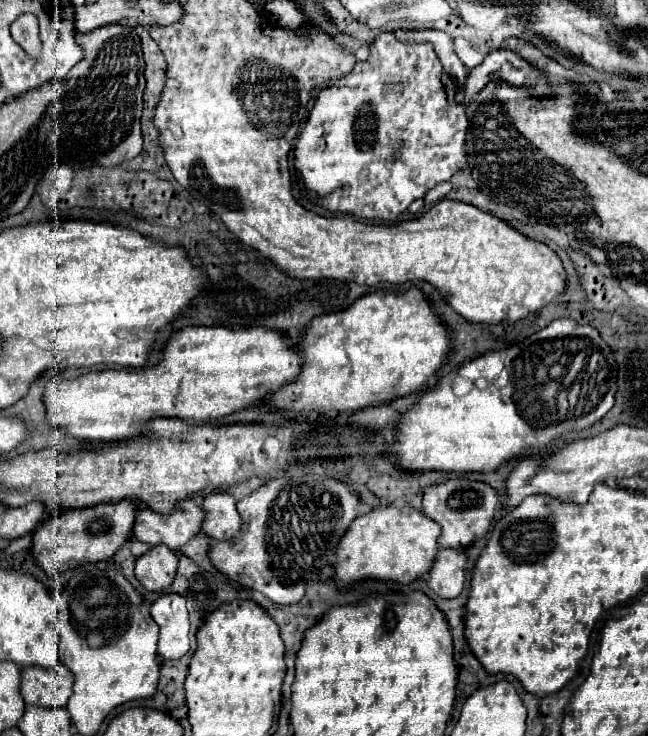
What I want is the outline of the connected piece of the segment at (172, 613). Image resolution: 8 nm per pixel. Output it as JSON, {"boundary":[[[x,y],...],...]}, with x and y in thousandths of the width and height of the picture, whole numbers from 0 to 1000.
{"boundary":[[[256,807],[244,813],[235,821],[231,834],[247,853],[244,889],[253,897],[281,894],[293,883],[293,870],[290,870],[293,842],[290,842],[290,826],[284,810]]]}

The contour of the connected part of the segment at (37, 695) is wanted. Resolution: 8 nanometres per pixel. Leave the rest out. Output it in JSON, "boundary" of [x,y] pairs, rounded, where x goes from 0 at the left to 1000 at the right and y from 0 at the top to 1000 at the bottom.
{"boundary":[[[43,905],[34,910],[34,948],[43,959],[99,962],[111,943],[114,918],[105,908],[71,910],[62,905]]]}

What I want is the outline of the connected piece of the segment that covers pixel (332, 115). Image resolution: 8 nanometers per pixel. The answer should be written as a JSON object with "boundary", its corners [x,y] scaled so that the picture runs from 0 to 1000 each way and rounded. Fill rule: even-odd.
{"boundary":[[[596,45],[585,48],[571,61],[574,67],[574,83],[551,83],[545,95],[535,101],[528,111],[519,117],[494,122],[485,147],[478,149],[478,158],[472,163],[469,177],[460,182],[457,196],[454,196],[454,228],[469,245],[469,253],[475,261],[485,261],[488,266],[500,269],[506,264],[515,264],[525,258],[525,283],[531,291],[546,291],[556,296],[571,296],[571,299],[608,299],[614,291],[620,291],[639,272],[654,269],[660,258],[667,258],[673,250],[694,245],[701,234],[721,227],[719,204],[716,200],[719,190],[719,177],[722,177],[722,160],[719,160],[719,147],[707,144],[701,136],[691,136],[691,122],[682,111],[682,87],[676,82],[676,73],[670,71],[670,63],[660,57],[651,60],[625,60],[613,56],[608,46]],[[565,228],[568,236],[562,245],[552,245],[552,234]]]}

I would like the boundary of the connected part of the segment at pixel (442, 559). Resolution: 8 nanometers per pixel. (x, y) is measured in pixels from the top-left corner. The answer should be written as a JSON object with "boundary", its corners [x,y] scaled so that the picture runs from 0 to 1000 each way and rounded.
{"boundary":[[[682,745],[676,747],[664,774],[660,774],[660,796],[679,810],[679,813],[704,813],[713,804],[713,793],[719,788],[716,783],[716,766],[719,755],[716,750]]]}

